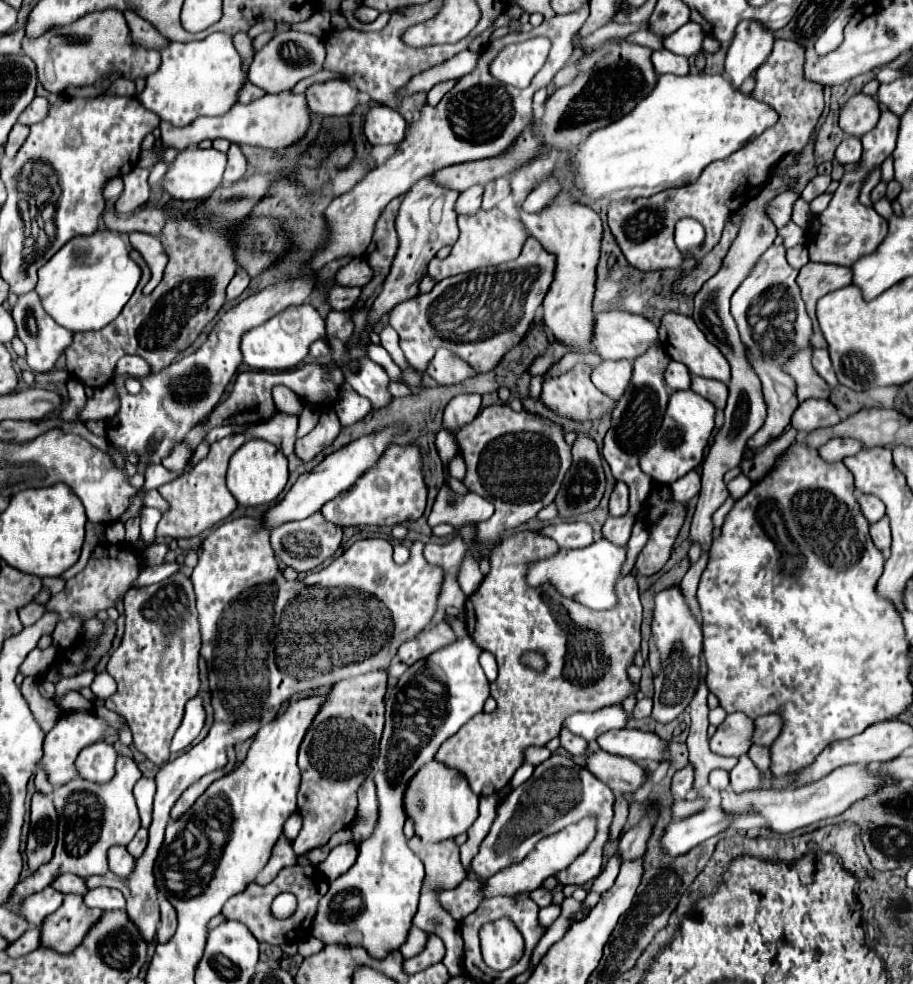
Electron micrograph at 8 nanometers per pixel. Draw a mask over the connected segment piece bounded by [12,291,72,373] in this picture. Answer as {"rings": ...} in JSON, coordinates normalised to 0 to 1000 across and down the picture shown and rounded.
{"rings":[[[33,296],[20,304],[20,310],[13,314],[13,322],[18,326],[18,340],[28,351],[31,357],[31,373],[37,379],[53,379],[59,375],[64,363],[72,357],[72,353],[79,349],[79,338],[70,332],[66,332],[46,312],[39,296]]]}

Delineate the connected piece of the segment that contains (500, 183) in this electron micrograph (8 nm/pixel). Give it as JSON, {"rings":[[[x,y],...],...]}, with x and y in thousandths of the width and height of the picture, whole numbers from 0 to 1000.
{"rings":[[[543,182],[539,186],[535,186],[530,190],[530,204],[528,204],[528,212],[535,214],[535,212],[541,212],[548,204],[552,204],[554,200],[559,198],[559,188],[556,188],[556,182]]]}

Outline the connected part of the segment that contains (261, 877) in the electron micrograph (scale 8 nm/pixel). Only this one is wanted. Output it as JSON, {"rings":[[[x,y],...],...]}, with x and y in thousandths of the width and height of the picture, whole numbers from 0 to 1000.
{"rings":[[[309,847],[307,853],[304,853],[304,857],[302,857],[300,863],[298,863],[296,875],[294,875],[291,881],[283,887],[280,895],[283,895],[285,899],[291,899],[291,897],[296,897],[296,895],[307,887],[307,883],[320,881],[320,879],[324,879],[324,875],[326,875],[326,869],[320,865],[320,855]]]}

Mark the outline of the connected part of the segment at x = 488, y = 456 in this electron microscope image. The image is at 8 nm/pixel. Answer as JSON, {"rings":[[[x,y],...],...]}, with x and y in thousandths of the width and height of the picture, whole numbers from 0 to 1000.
{"rings":[[[539,412],[539,414],[532,414],[528,418],[528,422],[524,422],[517,430],[513,430],[510,434],[504,434],[499,438],[499,446],[504,450],[504,458],[506,458],[506,464],[508,464],[508,471],[510,471],[510,485],[508,485],[508,493],[528,503],[530,507],[535,507],[537,511],[541,511],[543,515],[543,521],[530,529],[530,532],[524,532],[524,550],[541,550],[545,552],[545,544],[556,538],[556,536],[567,536],[572,532],[576,532],[578,527],[587,525],[587,521],[596,515],[600,515],[613,493],[616,493],[616,487],[620,483],[620,479],[624,477],[624,471],[627,471],[627,462],[624,462],[624,452],[620,452],[618,448],[618,440],[611,432],[605,432],[605,434],[598,434],[594,430],[594,424],[589,422],[583,422],[578,420],[576,416],[565,420],[561,418],[556,412]]]}

